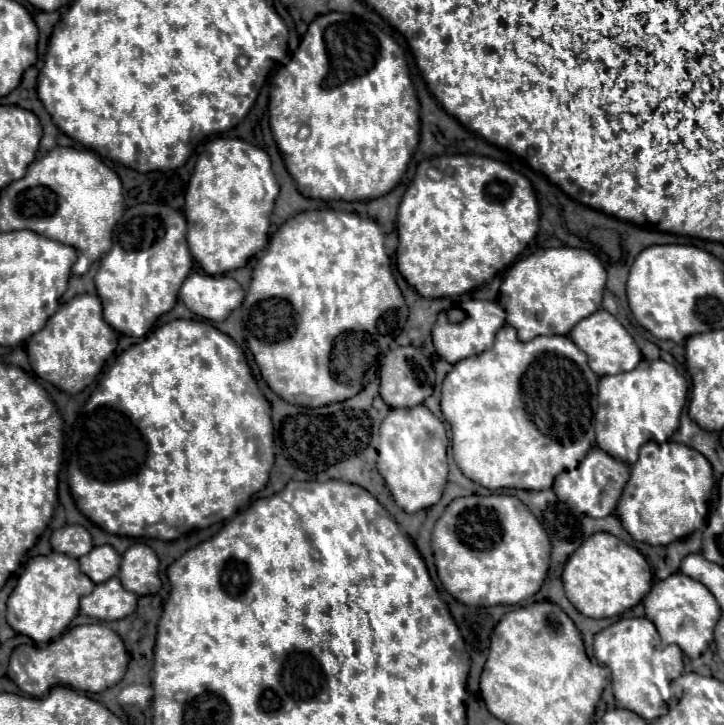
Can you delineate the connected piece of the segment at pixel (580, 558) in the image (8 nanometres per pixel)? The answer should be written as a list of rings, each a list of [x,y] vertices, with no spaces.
[[[594,533],[566,561],[562,583],[566,597],[582,615],[602,619],[620,615],[638,605],[652,587],[652,571],[638,549],[626,545],[610,533]]]

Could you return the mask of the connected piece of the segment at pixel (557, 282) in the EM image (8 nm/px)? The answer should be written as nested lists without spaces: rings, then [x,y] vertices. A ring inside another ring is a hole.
[[[574,247],[544,249],[510,267],[498,303],[506,311],[508,325],[518,331],[520,341],[532,341],[538,335],[568,335],[578,321],[600,307],[604,285],[606,269],[590,251]]]

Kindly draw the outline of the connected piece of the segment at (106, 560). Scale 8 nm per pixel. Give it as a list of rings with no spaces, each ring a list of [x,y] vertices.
[[[110,545],[94,547],[88,555],[80,557],[80,569],[94,581],[104,583],[106,579],[118,575],[122,557]]]

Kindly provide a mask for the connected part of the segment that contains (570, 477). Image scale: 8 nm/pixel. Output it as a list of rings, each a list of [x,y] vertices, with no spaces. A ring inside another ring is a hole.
[[[594,447],[586,455],[586,459],[578,465],[578,469],[562,471],[556,477],[552,489],[558,495],[558,499],[564,501],[570,509],[576,509],[576,513],[586,513],[590,517],[606,517],[616,509],[628,477],[630,477],[628,465],[612,459],[608,453]],[[604,471],[606,471],[606,475],[604,475]]]

